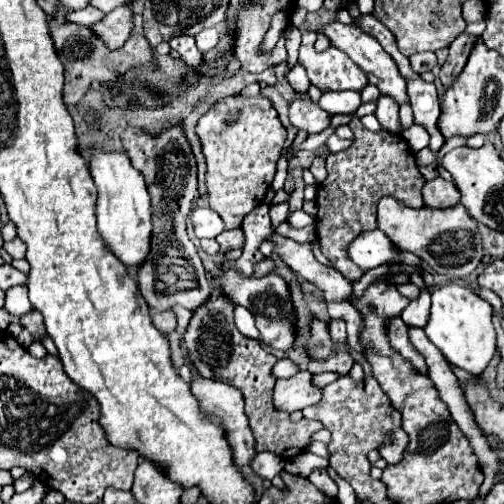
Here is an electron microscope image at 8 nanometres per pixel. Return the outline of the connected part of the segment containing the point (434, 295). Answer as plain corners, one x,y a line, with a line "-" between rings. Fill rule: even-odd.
447,284
431,292
431,312
423,330
427,338
441,350
441,354
453,366
469,374
481,374
487,368
489,360
493,358
497,346
491,318
493,318
493,308
479,294
475,294
467,286

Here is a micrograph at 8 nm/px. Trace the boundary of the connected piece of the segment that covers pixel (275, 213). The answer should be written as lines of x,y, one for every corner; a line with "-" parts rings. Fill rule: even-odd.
281,202
281,204
273,204
273,206
269,208
269,216
271,216
273,228
275,228
279,222
283,222
283,220
287,218
287,212
289,212
289,206
287,206
287,202

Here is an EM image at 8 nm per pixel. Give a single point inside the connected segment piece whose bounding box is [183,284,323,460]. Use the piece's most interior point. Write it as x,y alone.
219,351

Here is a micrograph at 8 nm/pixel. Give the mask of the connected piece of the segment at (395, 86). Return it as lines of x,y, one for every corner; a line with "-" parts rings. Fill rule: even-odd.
331,22
331,24
325,24
323,28
321,28
321,32
323,34
327,34
329,36
329,40
331,40
331,44
333,46
337,46
339,50
343,50
365,74
367,74
367,78
369,78
369,84
373,84
373,86
377,86
379,88
379,92
383,94
383,96
389,96
389,98
393,98
399,106
403,106
403,104
407,104
409,102
409,96
407,96
407,82
403,80
403,76
399,74
399,70
397,70
397,64
393,62
393,58
381,48
381,44
373,38
373,36
369,36
369,34
365,34
365,32
361,32
357,26
351,26
351,24
341,24
341,22

